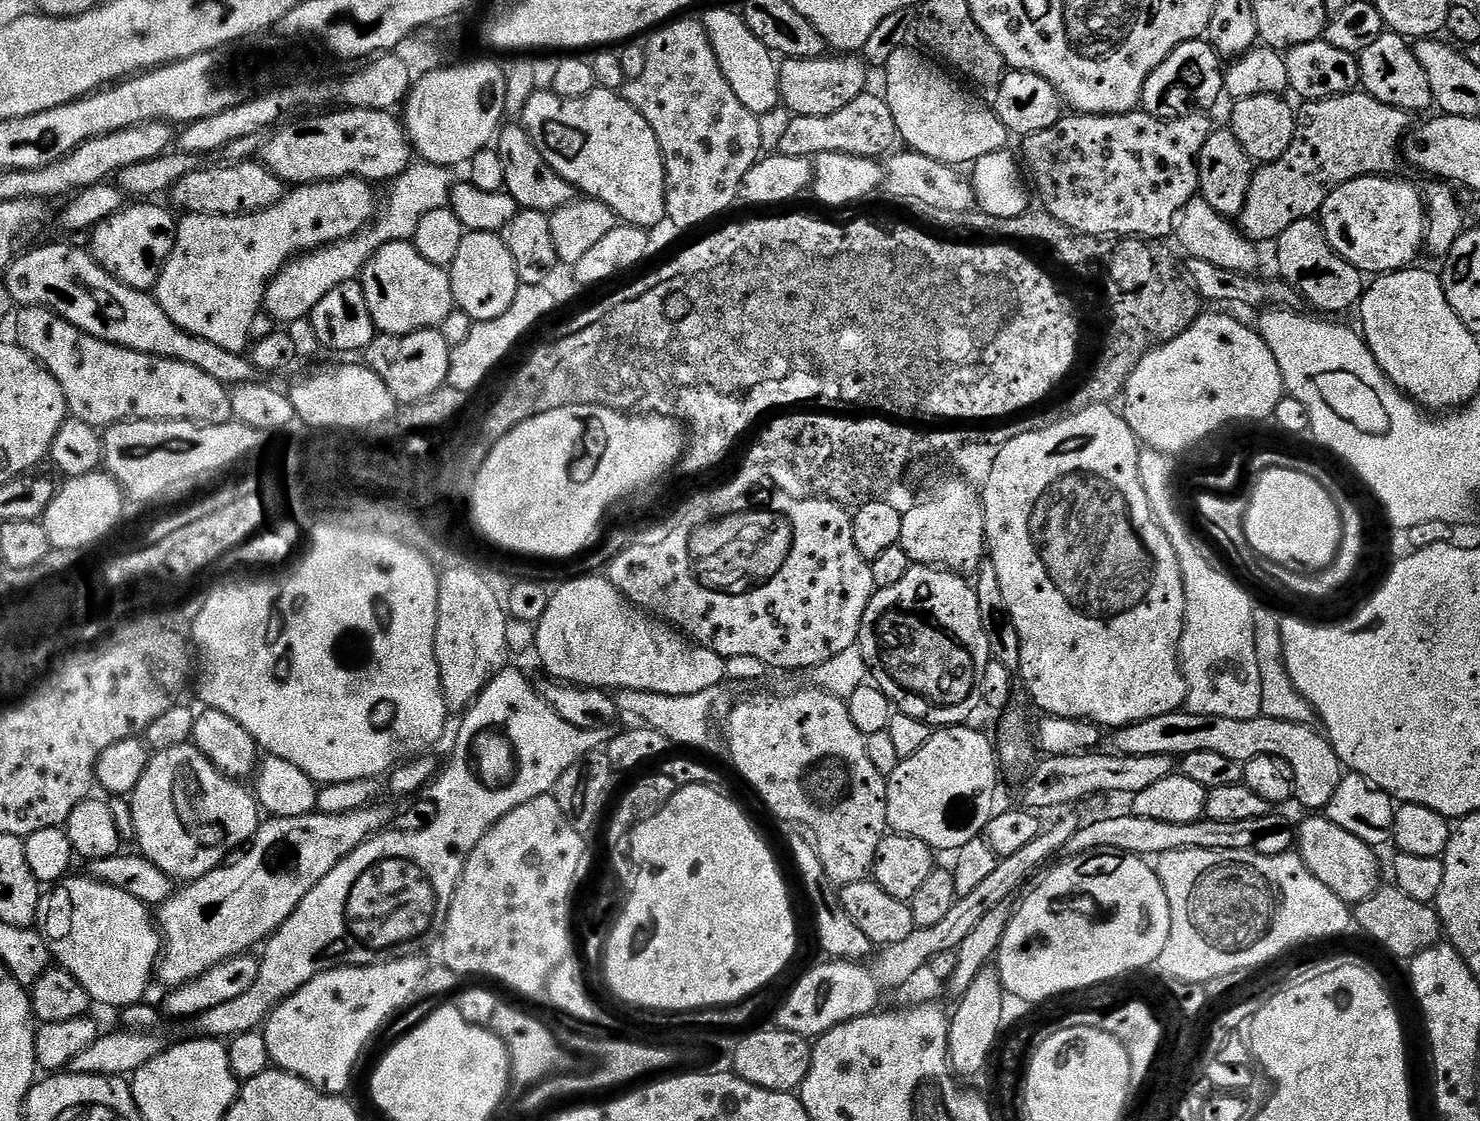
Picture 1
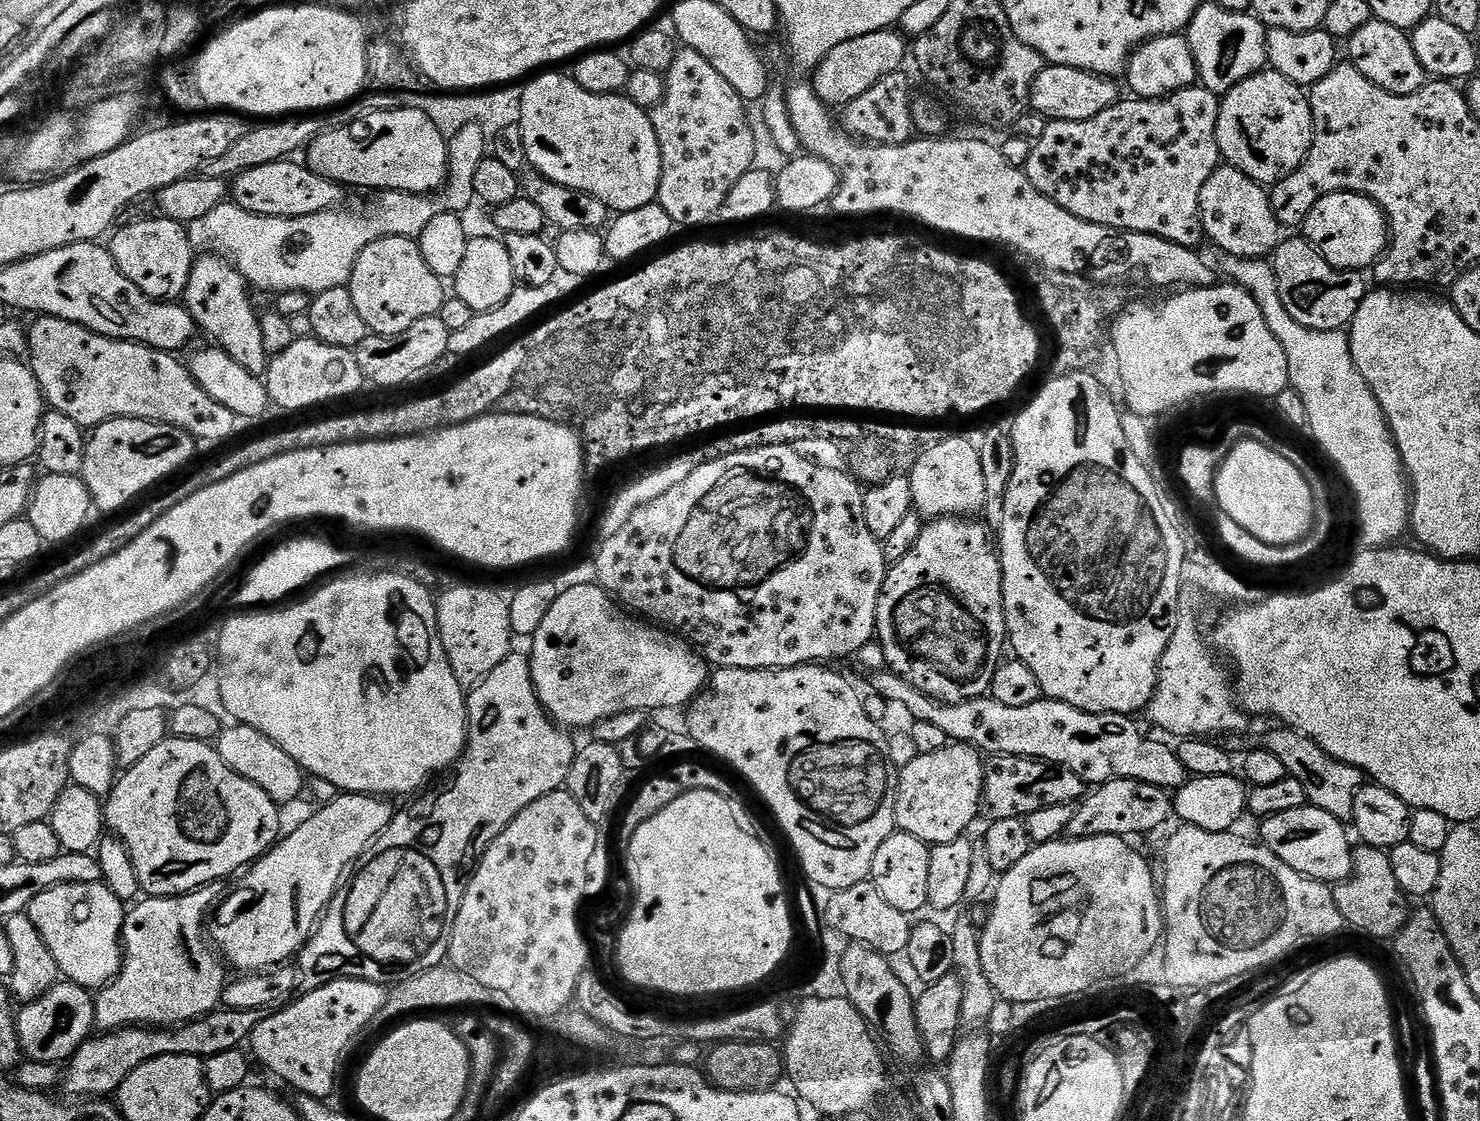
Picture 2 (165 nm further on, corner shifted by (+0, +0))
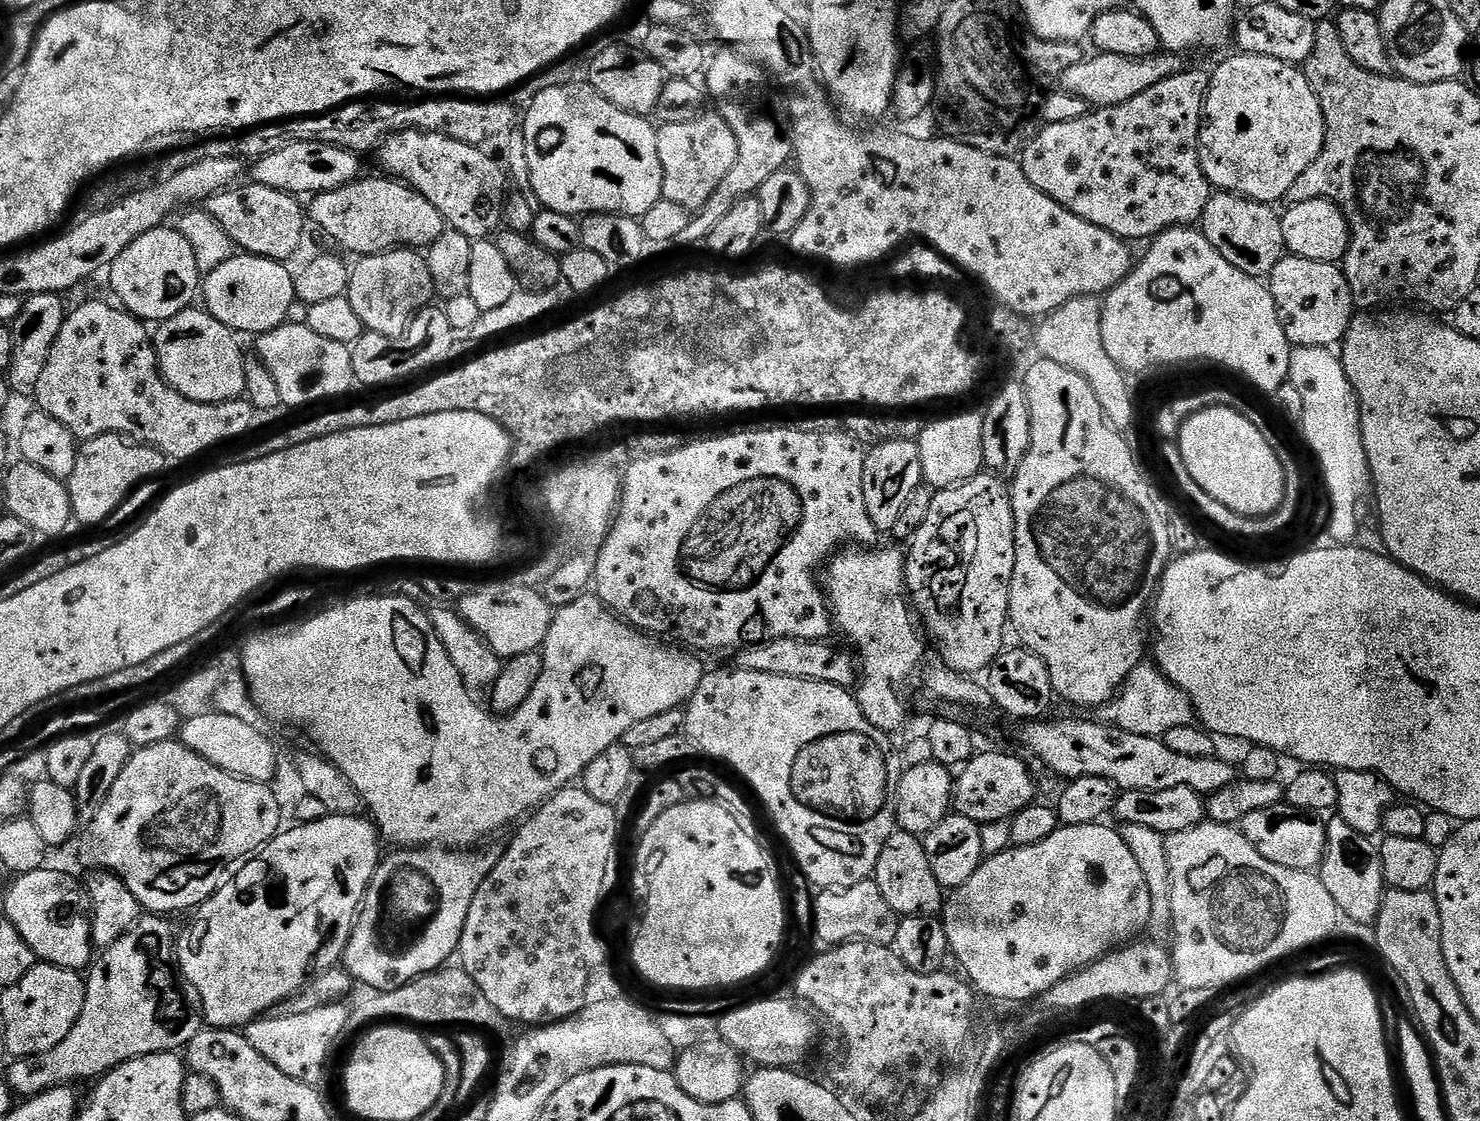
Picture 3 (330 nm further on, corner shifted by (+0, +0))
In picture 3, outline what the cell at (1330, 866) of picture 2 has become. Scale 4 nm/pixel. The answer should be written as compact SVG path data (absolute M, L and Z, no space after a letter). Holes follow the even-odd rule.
M1284 802L1266 810L1254 810L1254 814L1246 814L1238 827L1246 842L1250 842L1250 846L1254 846L1254 850L1258 850L1266 862L1303 872L1319 869L1326 850L1326 824L1323 819L1312 814L1301 814Z

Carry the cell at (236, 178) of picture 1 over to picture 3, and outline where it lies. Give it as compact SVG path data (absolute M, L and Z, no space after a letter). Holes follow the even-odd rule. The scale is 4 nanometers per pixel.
M379 175L369 180L355 180L329 192L315 193L311 197L312 205L308 204L306 208L311 223L313 220L334 243L341 244L345 253L356 252L357 257L391 252L393 248L427 249L446 231L442 214L438 214L438 210L409 184Z

